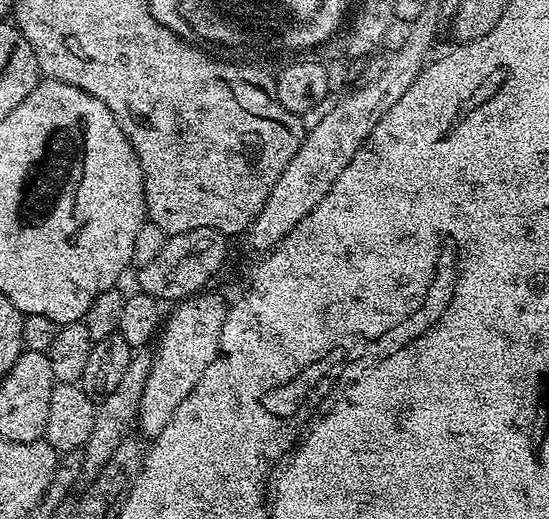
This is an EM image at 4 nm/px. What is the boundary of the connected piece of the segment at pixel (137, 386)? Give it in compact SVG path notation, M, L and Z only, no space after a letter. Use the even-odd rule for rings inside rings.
M149 347L135 349L129 365L126 366L125 373L122 374L121 381L114 386L114 390L110 394L104 396L104 399L97 403L93 431L87 438L87 442L84 443L84 447L81 448L83 452L82 469L74 486L74 490L77 493L84 492L85 489L93 484L94 479L98 478L98 474L106 466L106 462L110 462L111 455L121 445L121 442L127 439L129 435L128 430L135 425L139 417L146 378L149 377L149 372L152 369L153 355L153 351Z

